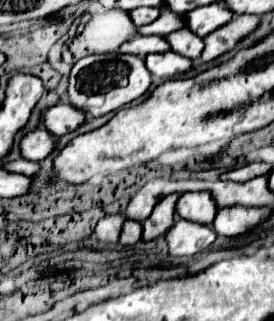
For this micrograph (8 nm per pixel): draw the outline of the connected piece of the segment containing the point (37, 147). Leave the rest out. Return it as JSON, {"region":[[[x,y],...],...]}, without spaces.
{"region":[[[45,128],[43,130],[33,130],[29,134],[23,136],[19,148],[21,148],[21,156],[27,158],[27,160],[33,160],[33,162],[41,162],[45,160],[57,146],[57,140],[51,132],[47,132]]]}

